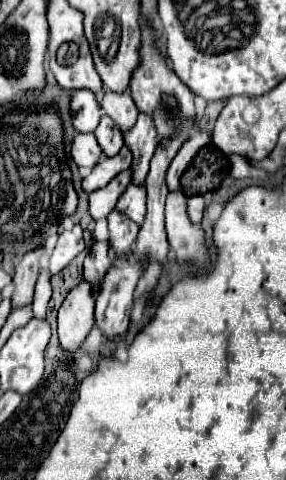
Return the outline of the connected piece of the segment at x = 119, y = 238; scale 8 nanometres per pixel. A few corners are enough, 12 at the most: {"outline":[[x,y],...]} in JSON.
{"outline":[[122,212],[108,214],[110,246],[130,254],[140,226]]}

